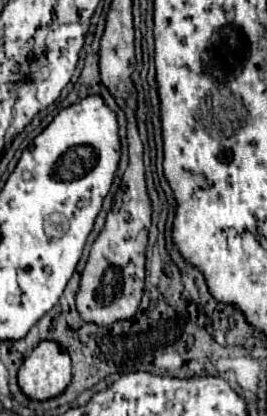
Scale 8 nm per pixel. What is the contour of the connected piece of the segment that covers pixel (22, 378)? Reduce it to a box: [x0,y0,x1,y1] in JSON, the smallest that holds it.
[18,340,70,400]

